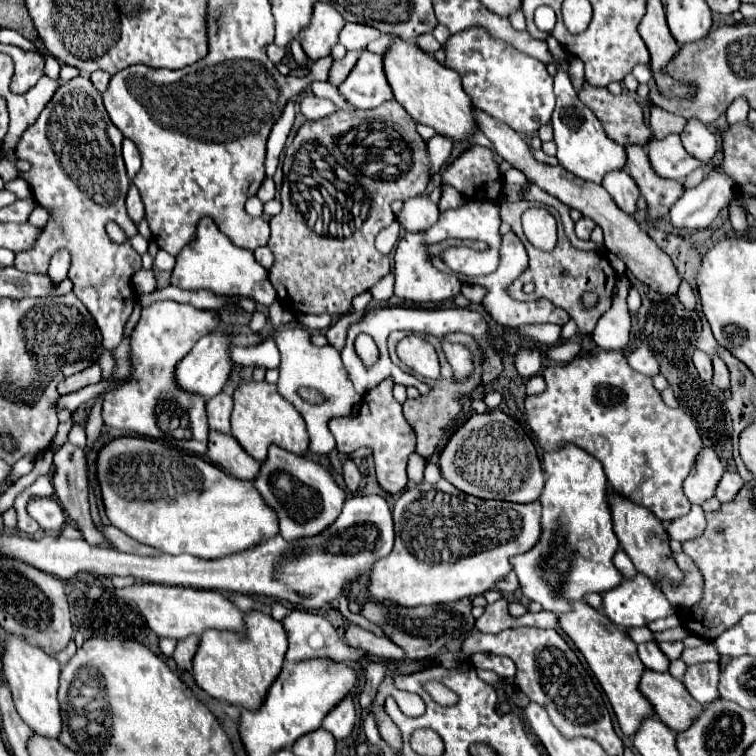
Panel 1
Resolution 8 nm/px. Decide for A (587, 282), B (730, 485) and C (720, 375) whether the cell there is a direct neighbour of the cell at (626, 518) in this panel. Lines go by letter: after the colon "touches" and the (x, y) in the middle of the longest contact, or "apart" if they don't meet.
A: apart
B: apart
C: apart

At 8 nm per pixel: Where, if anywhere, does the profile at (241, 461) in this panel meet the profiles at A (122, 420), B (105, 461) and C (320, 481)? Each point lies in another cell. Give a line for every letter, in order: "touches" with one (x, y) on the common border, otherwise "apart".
A: touches (207, 442)
B: touches (228, 473)
C: touches (258, 474)

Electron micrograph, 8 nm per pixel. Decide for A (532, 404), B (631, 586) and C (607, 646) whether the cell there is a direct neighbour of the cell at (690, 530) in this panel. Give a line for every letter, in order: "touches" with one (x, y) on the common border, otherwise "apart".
A: touches (680, 517)
B: apart
C: apart

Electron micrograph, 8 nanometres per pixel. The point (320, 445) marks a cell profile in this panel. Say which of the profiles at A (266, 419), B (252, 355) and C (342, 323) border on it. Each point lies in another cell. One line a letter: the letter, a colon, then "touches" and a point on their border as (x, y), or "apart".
A: touches (298, 412)
B: touches (277, 349)
C: touches (334, 347)

